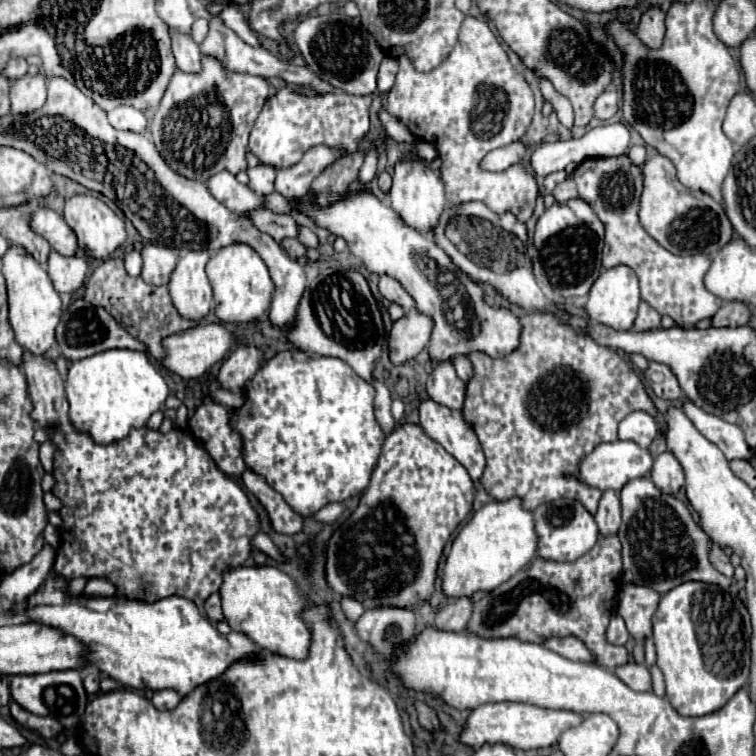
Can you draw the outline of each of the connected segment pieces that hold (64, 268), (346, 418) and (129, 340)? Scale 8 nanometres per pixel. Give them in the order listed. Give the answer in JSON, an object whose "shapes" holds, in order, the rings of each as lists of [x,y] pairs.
{"shapes":[[[[55,250],[49,254],[47,274],[57,292],[75,292],[87,274],[87,262],[81,256],[61,256]]],[[[287,350],[287,352],[275,354],[271,360],[267,360],[257,370],[257,374],[249,380],[249,384],[245,388],[245,402],[241,408],[233,410],[231,426],[233,426],[233,430],[237,430],[241,434],[241,440],[243,440],[241,452],[243,452],[243,458],[245,458],[245,464],[249,470],[253,470],[255,474],[261,474],[269,482],[269,486],[275,492],[279,492],[293,510],[319,510],[331,502],[343,502],[355,494],[361,494],[369,484],[371,472],[377,466],[377,458],[381,454],[381,446],[385,440],[385,434],[373,414],[373,398],[375,398],[375,388],[369,382],[365,382],[363,378],[359,378],[347,362],[343,362],[339,358],[323,358],[323,356],[307,358],[307,354],[301,350]]],[[[83,298],[75,300],[63,314],[61,314],[61,320],[57,324],[57,330],[55,330],[55,336],[57,336],[57,344],[61,348],[61,354],[63,358],[67,358],[69,362],[77,362],[77,360],[83,360],[87,356],[93,356],[97,352],[103,352],[103,350],[111,350],[111,348],[133,348],[133,350],[141,350],[141,352],[147,352],[147,348],[137,342],[127,330],[123,330],[111,314],[107,314],[103,308],[95,308],[91,306],[89,302],[85,302]]]]}

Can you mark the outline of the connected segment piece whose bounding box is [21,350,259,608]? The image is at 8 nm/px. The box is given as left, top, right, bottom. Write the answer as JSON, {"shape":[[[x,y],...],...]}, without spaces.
{"shape":[[[23,350],[21,368],[25,370],[29,396],[33,400],[33,420],[41,426],[55,424],[51,440],[57,444],[55,456],[55,488],[53,494],[63,502],[61,548],[53,570],[67,580],[103,576],[117,586],[115,596],[139,598],[155,602],[167,596],[183,596],[193,600],[199,608],[209,594],[219,592],[221,574],[231,566],[243,566],[251,556],[251,538],[259,532],[259,516],[249,504],[243,488],[223,474],[199,442],[181,428],[161,434],[151,428],[131,430],[121,442],[101,446],[89,434],[81,434],[71,426],[67,416],[69,404],[65,400],[63,380],[59,378],[55,360],[47,354],[35,356]]]}

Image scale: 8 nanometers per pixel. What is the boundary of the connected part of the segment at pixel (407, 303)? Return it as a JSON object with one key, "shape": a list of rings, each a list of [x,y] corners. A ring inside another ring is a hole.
{"shape":[[[381,276],[379,280],[379,292],[389,300],[389,302],[395,302],[399,306],[403,306],[403,310],[411,310],[415,308],[415,302],[413,298],[407,294],[407,290],[391,276]]]}

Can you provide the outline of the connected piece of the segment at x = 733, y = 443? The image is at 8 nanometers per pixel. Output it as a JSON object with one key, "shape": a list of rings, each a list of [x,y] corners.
{"shape":[[[685,400],[681,410],[707,440],[711,440],[713,444],[717,444],[721,448],[721,452],[727,456],[727,460],[733,460],[733,458],[751,460],[755,456],[753,450],[747,446],[745,436],[739,426],[703,412],[691,400]]]}

